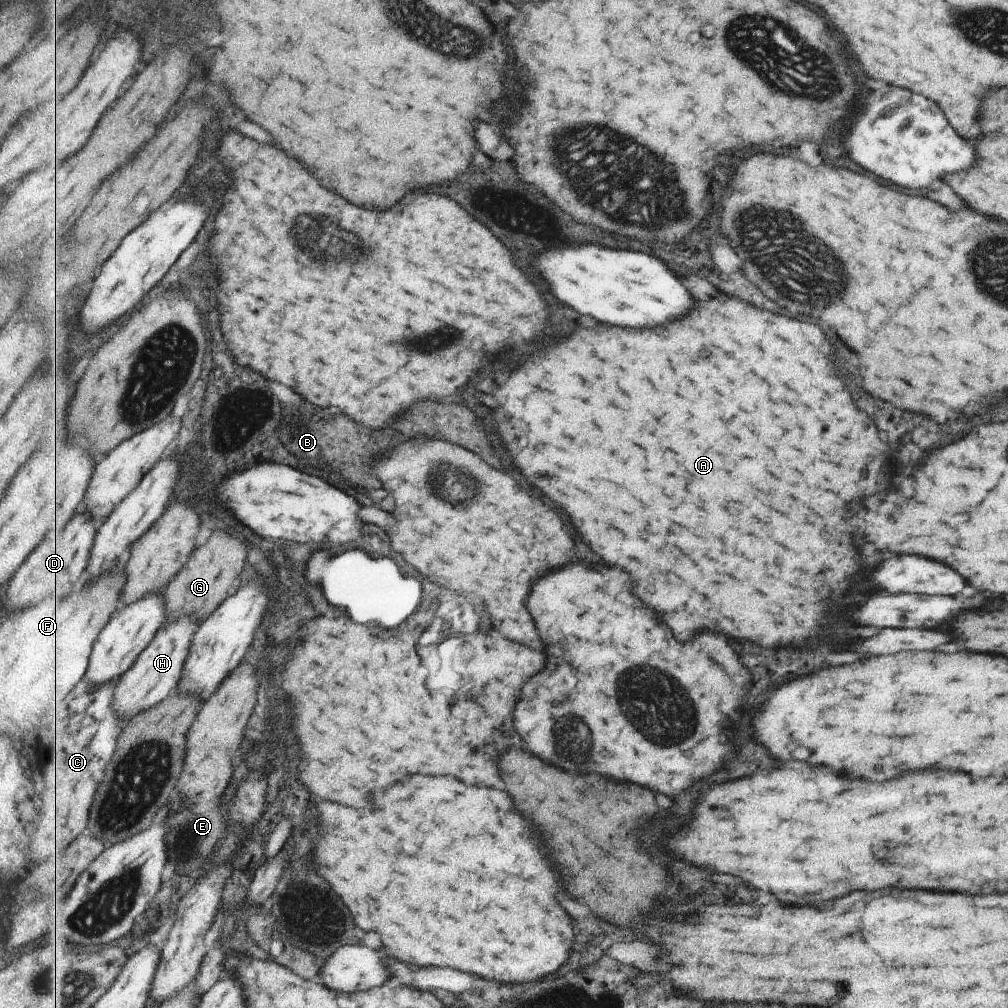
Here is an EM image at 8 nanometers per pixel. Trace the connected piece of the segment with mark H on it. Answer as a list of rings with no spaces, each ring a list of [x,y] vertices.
[[[187,614],[162,628],[156,634],[152,644],[141,653],[140,660],[123,677],[119,678],[114,688],[114,707],[125,723],[161,705],[173,690],[177,690],[199,624],[201,622],[197,623],[190,617],[190,614]]]

